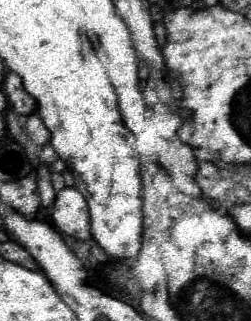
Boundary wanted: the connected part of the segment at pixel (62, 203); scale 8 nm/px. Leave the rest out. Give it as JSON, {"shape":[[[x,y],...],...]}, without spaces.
{"shape":[[[64,187],[56,193],[52,203],[52,221],[62,235],[70,235],[74,239],[90,237],[88,205],[82,193],[74,187]]]}

